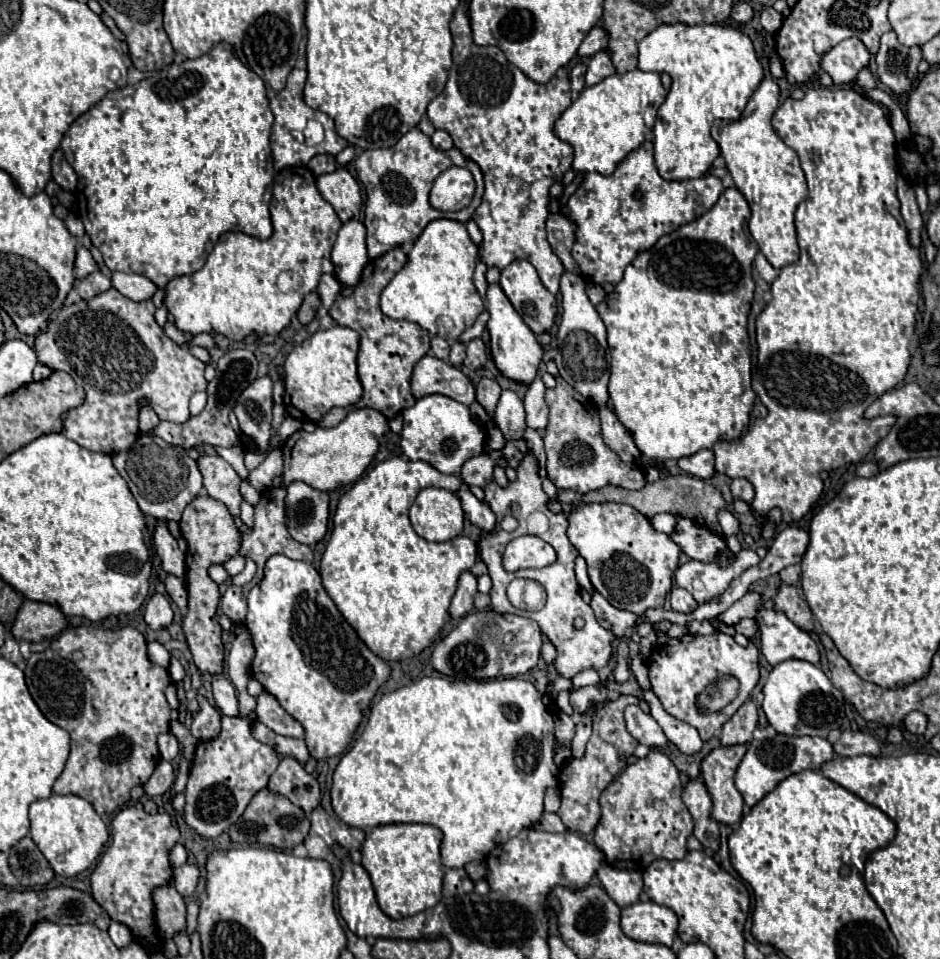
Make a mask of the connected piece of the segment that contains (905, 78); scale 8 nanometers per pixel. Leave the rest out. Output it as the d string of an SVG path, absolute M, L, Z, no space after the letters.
M890 30L880 40L880 50L874 56L876 76L884 86L888 86L896 94L910 92L912 84L918 76L918 62L922 60L920 48L902 46L896 34Z

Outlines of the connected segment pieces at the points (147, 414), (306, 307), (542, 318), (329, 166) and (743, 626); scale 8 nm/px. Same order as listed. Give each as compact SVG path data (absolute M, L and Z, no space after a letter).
M142 408L142 410L140 410L140 414L138 414L138 424L140 424L140 430L142 430L142 432L152 430L158 422L160 422L160 418L158 418L158 414L156 414L152 408Z
M318 292L306 294L306 298L304 298L304 302L302 302L300 310L298 310L298 320L300 320L302 324L312 322L314 316L316 316L316 312L318 312L318 308L320 308L320 304L322 304L322 302L320 302Z
M514 260L508 264L500 276L500 288L534 334L552 328L556 298L544 288L536 268L528 260Z
M318 154L310 160L308 166L314 170L316 176L320 176L320 174L326 174L330 170L336 170L336 158L332 154Z
M743 619L735 626L735 631L750 639L757 633L758 626L754 619Z

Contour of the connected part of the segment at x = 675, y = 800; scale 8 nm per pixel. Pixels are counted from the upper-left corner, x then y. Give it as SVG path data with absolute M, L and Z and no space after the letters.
M650 750L646 758L626 766L600 796L602 816L594 830L594 846L604 854L606 864L644 872L656 860L684 858L688 852L686 840L694 830L694 820L680 794L680 774L666 754Z

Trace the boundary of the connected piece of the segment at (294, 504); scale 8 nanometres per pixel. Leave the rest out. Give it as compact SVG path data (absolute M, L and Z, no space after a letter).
M292 482L286 492L286 526L290 536L308 546L320 542L328 532L328 494L304 482Z

